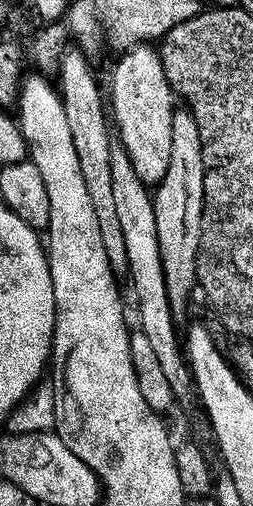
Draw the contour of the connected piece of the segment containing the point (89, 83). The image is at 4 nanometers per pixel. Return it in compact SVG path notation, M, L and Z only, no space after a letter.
M78 46L66 47L59 55L59 67L56 75L62 90L62 108L60 115L68 118L68 130L72 134L72 146L76 146L76 158L80 158L80 174L84 174L84 186L88 186L88 198L92 198L92 206L96 210L96 222L100 222L100 238L104 238L104 250L108 250L108 262L113 266L115 273L122 274L127 271L126 247L124 234L120 230L120 218L116 218L116 201L112 198L112 177L109 166L109 144L112 141L108 135L108 112L104 105L104 94L98 90L96 80L90 70L86 58L87 53Z

